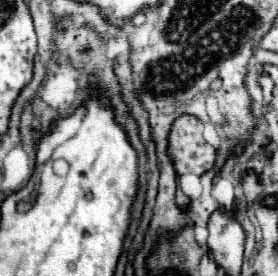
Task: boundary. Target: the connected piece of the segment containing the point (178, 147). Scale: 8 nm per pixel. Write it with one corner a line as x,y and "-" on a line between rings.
184,115
184,119
178,119
172,125
170,153
178,175
202,175
204,171
214,167
216,159
216,149
202,137
202,123
198,119
192,119
190,115

